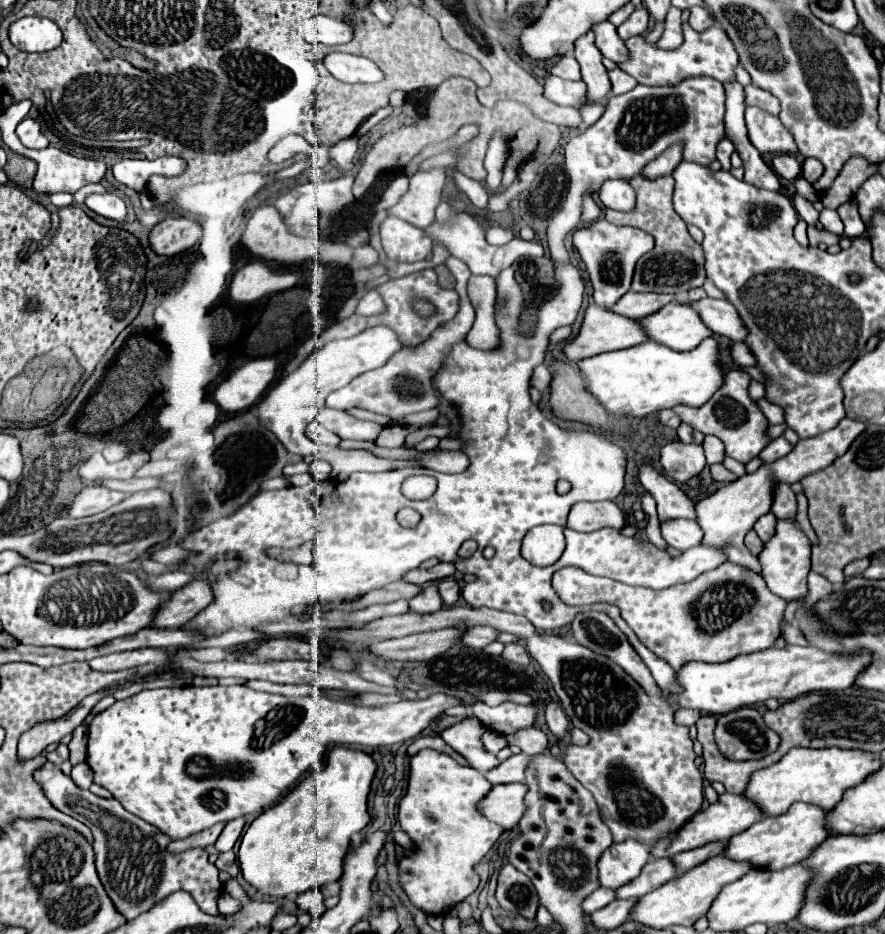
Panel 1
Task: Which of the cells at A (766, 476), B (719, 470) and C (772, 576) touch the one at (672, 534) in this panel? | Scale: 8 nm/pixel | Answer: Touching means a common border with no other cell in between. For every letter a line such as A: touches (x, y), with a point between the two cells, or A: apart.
A: touches (701, 530)
B: apart
C: apart

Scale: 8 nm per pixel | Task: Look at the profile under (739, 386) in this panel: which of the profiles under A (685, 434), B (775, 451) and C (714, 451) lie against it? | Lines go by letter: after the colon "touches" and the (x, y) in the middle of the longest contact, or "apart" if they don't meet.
A: touches (693, 428)
B: touches (765, 447)
C: touches (720, 441)

